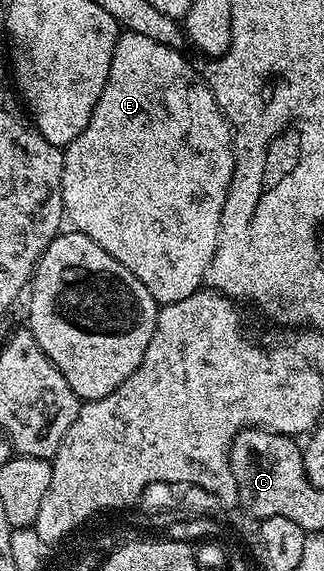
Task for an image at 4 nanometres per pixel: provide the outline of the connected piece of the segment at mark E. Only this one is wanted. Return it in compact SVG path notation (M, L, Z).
M123 30L116 41L116 49L112 57L112 65L108 69L108 81L104 81L104 89L100 93L100 101L96 101L96 109L92 109L92 117L88 117L88 125L76 141L72 141L64 149L64 177L62 178L62 209L69 226L84 237L96 241L104 253L116 257L124 269L128 269L152 293L152 297L160 305L184 301L184 297L192 297L205 284L206 270L216 253L218 234L220 233L220 217L224 213L224 201L228 197L230 182L234 176L234 137L232 128L225 113L218 107L212 89L205 78L182 56L177 47L160 45L160 41L152 41L152 37L144 37L140 33Z

